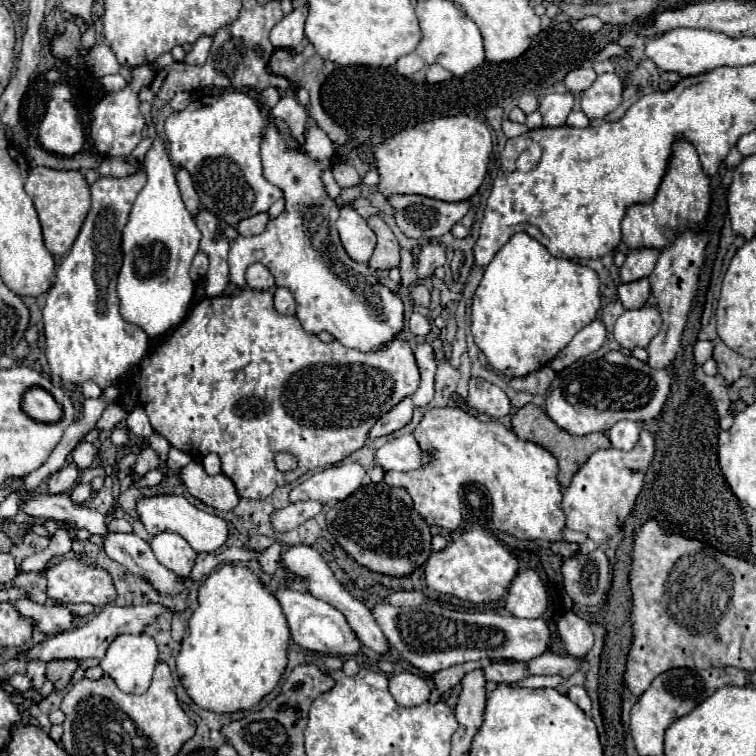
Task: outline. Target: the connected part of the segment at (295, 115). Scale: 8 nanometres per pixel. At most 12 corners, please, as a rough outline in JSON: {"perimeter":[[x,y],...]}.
{"perimeter":[[282,97],[272,117],[288,123],[292,135],[302,137],[306,109],[296,97]]}

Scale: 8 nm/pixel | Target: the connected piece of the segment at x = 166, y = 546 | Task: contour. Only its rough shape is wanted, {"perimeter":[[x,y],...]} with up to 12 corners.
{"perimeter":[[160,533],[150,545],[178,577],[190,577],[198,553],[178,533]]}

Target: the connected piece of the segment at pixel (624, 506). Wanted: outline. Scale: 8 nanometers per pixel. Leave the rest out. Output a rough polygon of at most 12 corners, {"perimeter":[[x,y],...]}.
{"perimeter":[[596,451],[562,491],[566,527],[604,543],[622,529],[654,457]]}

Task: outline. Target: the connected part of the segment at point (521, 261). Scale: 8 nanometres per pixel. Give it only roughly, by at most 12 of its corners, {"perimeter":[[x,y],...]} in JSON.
{"perimeter":[[516,233],[474,293],[474,343],[516,379],[596,319],[594,269]]}

